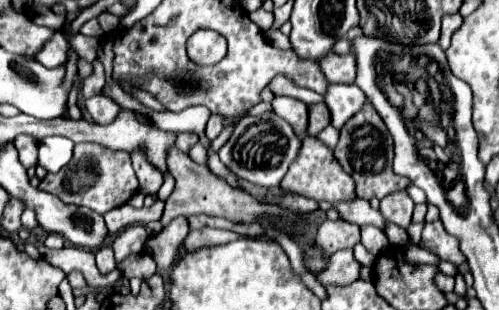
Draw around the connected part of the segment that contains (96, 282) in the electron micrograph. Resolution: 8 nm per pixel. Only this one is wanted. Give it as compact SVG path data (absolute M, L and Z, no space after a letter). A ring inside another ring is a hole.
M40 245L40 255L54 267L60 267L64 273L80 271L86 277L88 285L94 289L114 285L122 278L122 273L118 269L112 271L110 275L100 275L96 261L94 261L94 253L90 249L80 251L74 245L62 247L62 249L48 249L48 247Z

